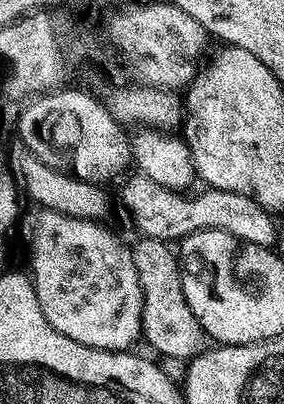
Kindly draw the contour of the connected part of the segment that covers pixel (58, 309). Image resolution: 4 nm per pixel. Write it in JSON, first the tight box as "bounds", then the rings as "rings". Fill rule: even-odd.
{"bounds":[29,209,142,351],"rings":[[[45,209],[39,210],[37,213],[39,215],[34,219],[34,232],[30,235],[31,269],[29,268],[29,270],[32,272],[34,292],[40,301],[40,309],[44,313],[48,325],[52,325],[52,329],[56,329],[56,333],[64,333],[64,337],[72,337],[72,341],[80,341],[80,345],[88,345],[92,349],[130,351],[134,343],[142,338],[142,290],[140,289],[140,281],[136,277],[136,265],[132,261],[131,248],[125,247],[112,232],[105,231],[101,222],[80,217],[68,217]]]}

